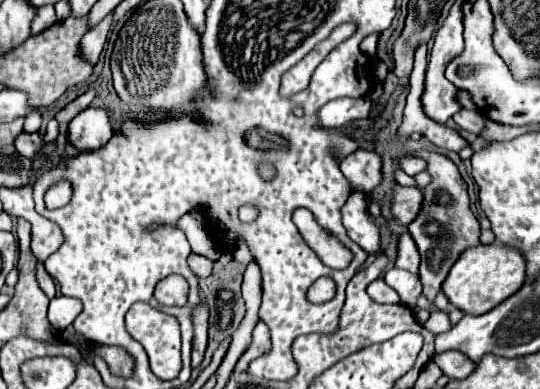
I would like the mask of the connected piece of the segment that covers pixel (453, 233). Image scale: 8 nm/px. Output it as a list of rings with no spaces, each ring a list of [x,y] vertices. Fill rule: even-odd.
[[[415,151],[413,157],[427,161],[427,173],[431,175],[431,185],[423,189],[423,203],[419,215],[409,223],[409,233],[413,241],[417,243],[421,265],[419,265],[419,279],[423,283],[423,293],[433,305],[437,293],[441,291],[441,285],[451,269],[451,265],[457,261],[461,251],[467,247],[479,245],[479,221],[469,209],[469,195],[467,185],[457,169],[457,165],[445,157],[431,151]],[[465,193],[465,201],[463,201]]]

